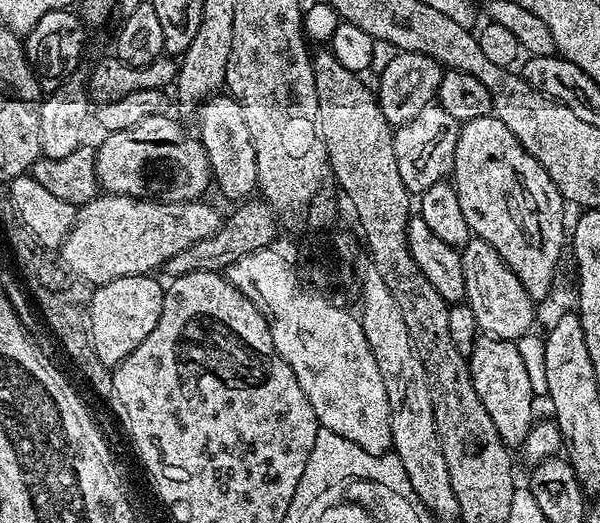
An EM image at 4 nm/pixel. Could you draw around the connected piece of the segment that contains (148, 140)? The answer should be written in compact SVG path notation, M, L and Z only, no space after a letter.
M169 115L159 117L148 117L139 123L135 123L135 127L127 127L123 131L115 131L114 133L105 133L102 136L101 146L96 146L97 154L97 183L98 186L106 194L115 197L135 197L138 201L162 201L163 203L181 204L182 201L196 201L206 196L205 192L211 189L211 174L209 171L209 160L207 159L207 151L201 146L200 140L196 136L193 137L189 133L184 133L181 130L181 125L177 121L172 121Z

